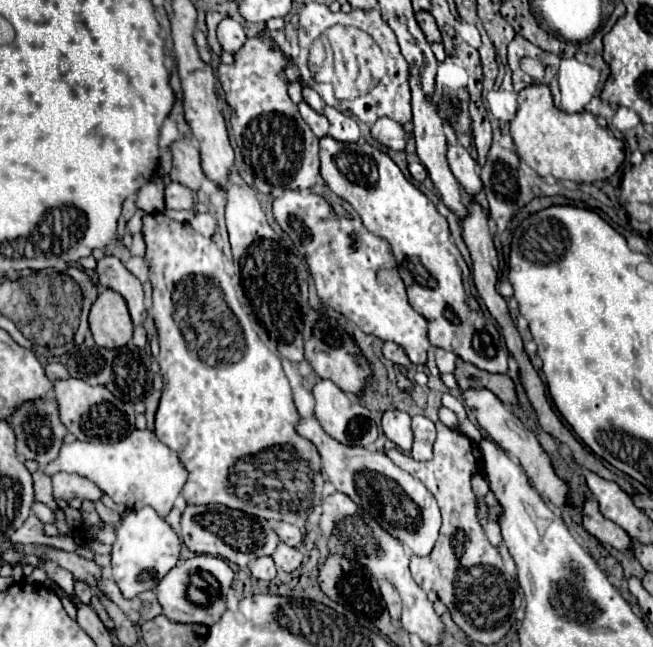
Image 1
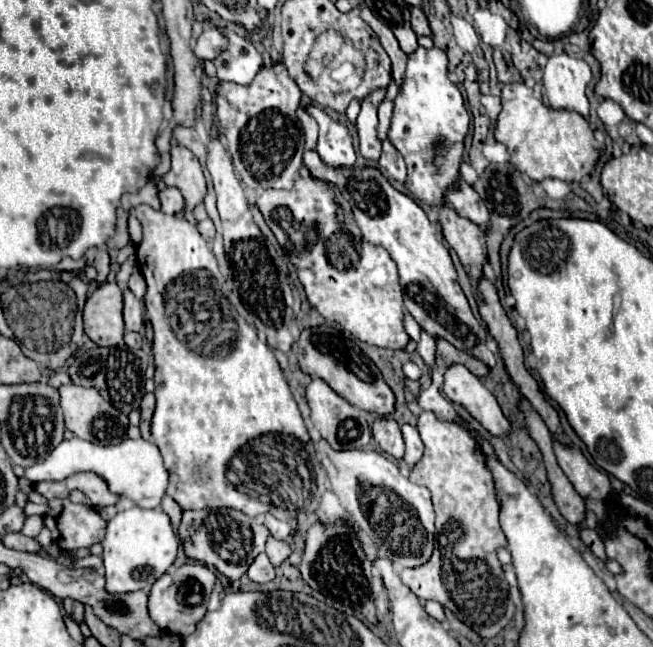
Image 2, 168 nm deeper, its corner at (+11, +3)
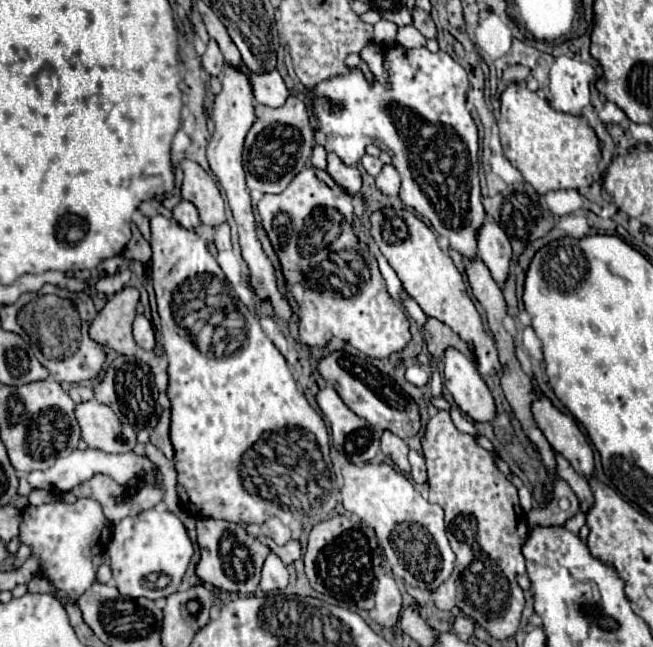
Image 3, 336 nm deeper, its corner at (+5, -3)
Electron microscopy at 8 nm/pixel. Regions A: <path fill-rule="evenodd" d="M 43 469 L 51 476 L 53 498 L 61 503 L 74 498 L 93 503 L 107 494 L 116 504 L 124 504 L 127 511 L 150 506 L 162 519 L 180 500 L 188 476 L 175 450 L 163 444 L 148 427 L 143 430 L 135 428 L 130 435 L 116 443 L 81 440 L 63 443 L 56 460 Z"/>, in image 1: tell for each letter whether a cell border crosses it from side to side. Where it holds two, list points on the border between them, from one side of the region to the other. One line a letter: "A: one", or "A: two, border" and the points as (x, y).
A: two, border (51, 476), (60, 470), (75, 472), (90, 479), (103, 493)

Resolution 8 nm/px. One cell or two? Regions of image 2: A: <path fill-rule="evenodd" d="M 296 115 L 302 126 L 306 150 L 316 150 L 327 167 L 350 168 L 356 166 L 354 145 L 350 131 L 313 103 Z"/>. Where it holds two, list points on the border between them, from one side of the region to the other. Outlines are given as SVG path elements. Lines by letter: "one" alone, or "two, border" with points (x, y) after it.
A: two, border (306, 110), (317, 125), (316, 149)

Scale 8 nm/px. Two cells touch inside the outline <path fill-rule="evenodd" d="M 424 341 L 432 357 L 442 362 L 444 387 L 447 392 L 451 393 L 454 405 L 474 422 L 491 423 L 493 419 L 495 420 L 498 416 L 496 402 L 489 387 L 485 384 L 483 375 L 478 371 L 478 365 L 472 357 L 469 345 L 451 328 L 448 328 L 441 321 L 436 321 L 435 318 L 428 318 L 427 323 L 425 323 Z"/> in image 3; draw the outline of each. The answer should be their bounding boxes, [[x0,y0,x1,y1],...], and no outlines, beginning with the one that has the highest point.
[[424,318,472,361],[440,348,498,422]]

